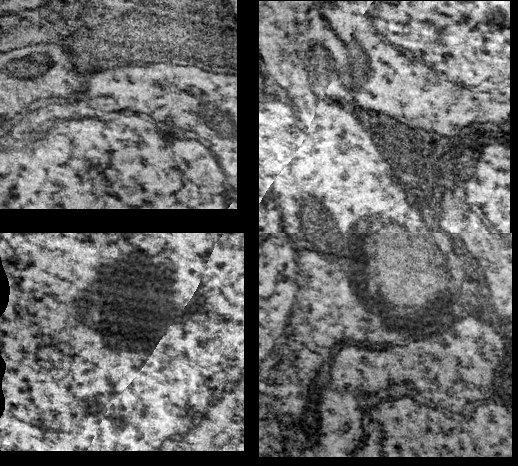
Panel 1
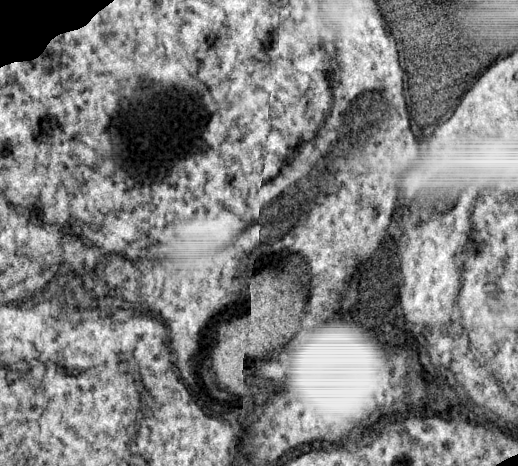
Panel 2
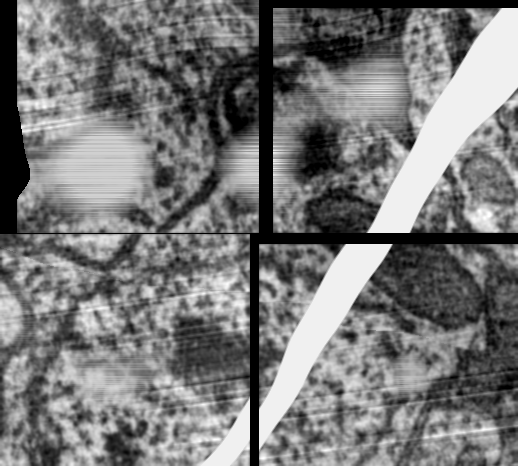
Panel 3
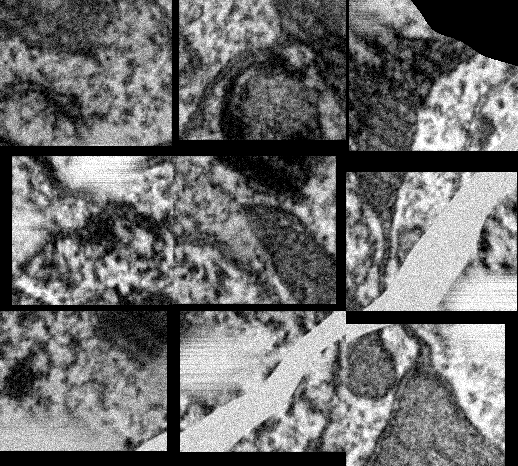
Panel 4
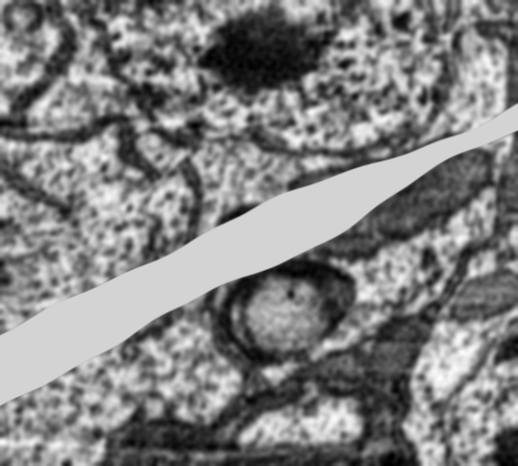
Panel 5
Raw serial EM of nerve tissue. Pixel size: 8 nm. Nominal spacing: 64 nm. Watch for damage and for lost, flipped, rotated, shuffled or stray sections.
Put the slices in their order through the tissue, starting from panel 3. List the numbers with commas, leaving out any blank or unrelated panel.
3, 4, 5, 2, 1

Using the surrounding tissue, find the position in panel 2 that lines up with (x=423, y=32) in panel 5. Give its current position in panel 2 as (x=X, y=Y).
(x=303, y=1)

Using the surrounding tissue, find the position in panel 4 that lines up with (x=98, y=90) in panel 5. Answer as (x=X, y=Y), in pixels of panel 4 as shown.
(x=39, y=204)

